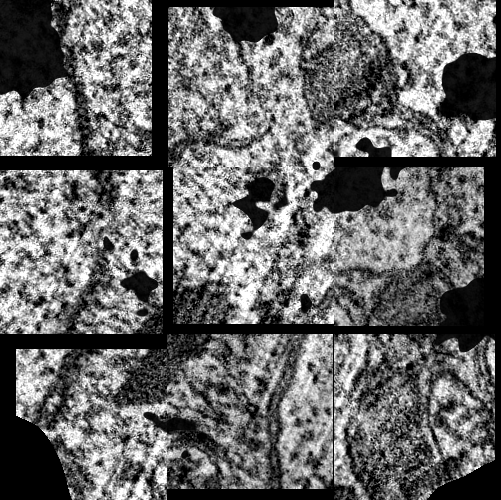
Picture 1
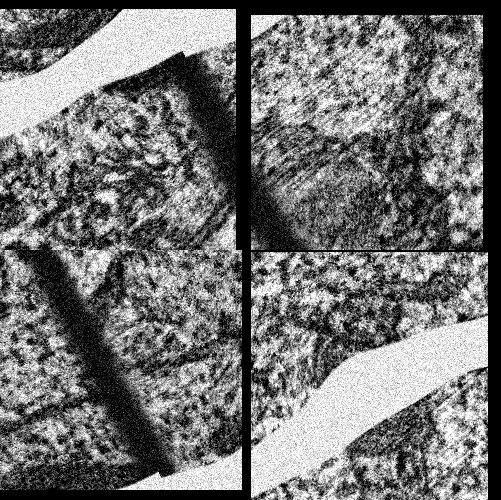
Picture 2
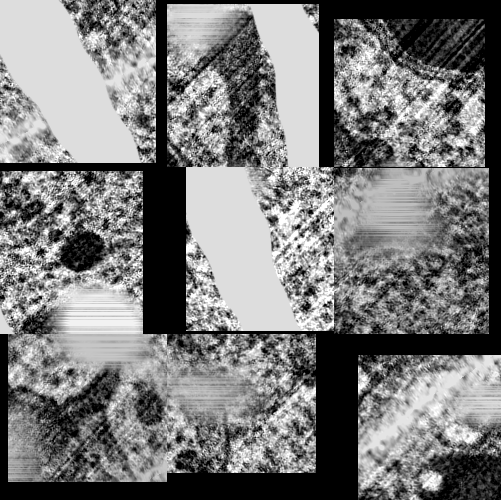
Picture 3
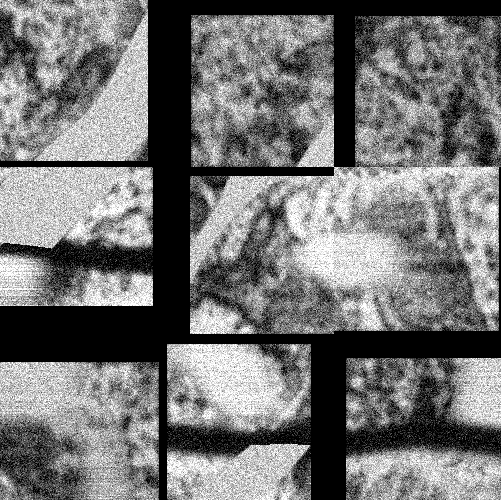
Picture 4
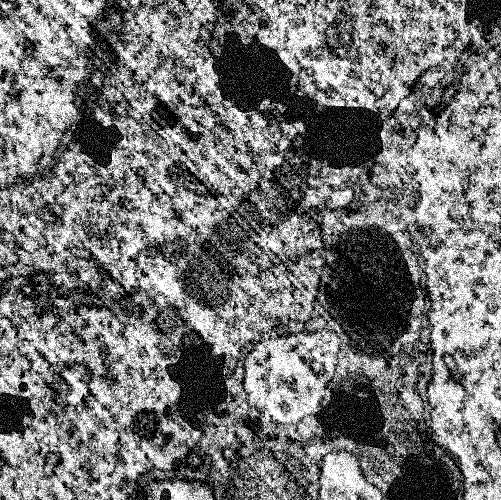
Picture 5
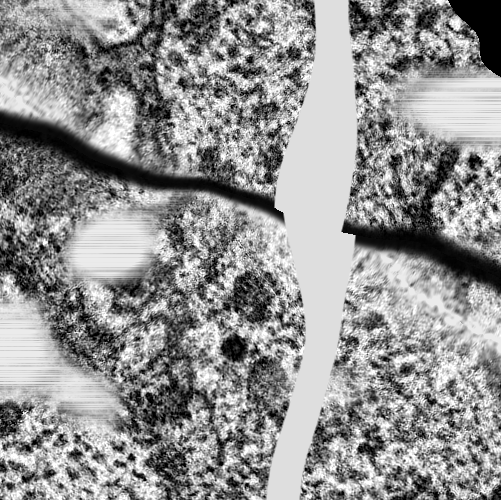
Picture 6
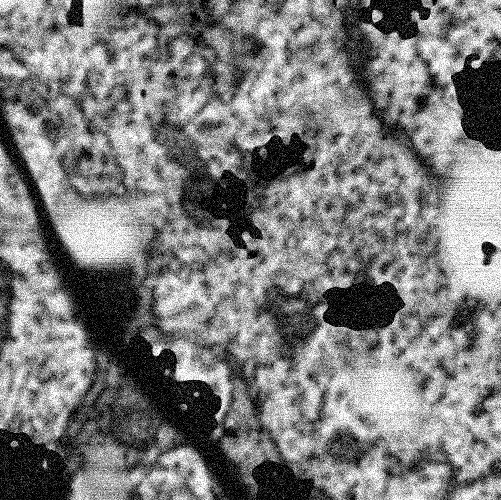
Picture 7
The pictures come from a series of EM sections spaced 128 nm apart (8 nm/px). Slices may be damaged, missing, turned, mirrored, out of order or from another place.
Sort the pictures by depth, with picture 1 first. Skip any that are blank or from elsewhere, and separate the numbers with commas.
1, 2, 6, 7, 5, 3, 4

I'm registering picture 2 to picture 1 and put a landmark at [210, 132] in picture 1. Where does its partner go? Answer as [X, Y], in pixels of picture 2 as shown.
[229, 336]

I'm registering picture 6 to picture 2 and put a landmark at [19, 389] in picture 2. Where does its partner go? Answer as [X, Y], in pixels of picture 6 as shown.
[476, 170]

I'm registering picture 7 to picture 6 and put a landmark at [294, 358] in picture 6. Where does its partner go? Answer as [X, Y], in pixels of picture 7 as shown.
[200, 139]

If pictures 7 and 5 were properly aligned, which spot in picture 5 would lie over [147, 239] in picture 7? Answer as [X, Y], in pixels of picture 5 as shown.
[338, 230]

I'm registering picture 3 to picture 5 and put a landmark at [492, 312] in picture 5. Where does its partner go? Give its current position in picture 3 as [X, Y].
[350, 98]

